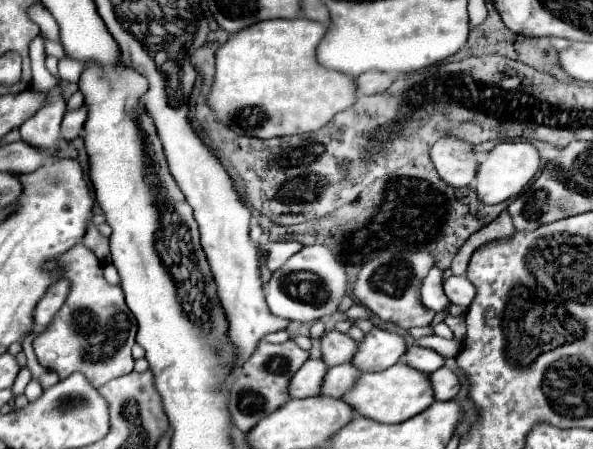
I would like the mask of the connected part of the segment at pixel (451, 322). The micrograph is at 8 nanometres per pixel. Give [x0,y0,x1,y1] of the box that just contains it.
[444,314,466,341]

